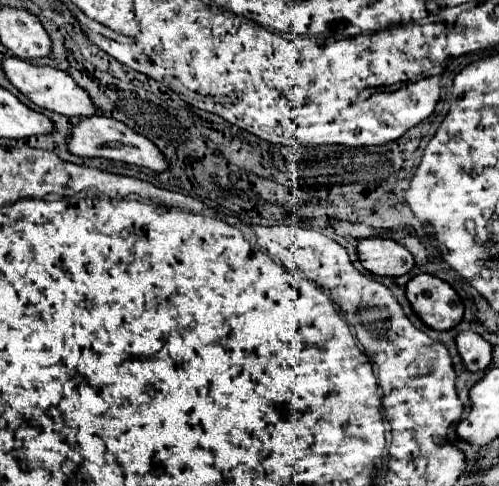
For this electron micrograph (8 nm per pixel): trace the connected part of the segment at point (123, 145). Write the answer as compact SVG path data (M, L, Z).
M110 117L82 119L80 125L76 125L72 131L72 137L68 141L68 149L70 149L70 153L74 153L78 157L104 157L104 159L112 159L112 161L138 165L138 167L148 167L152 171L166 171L168 169L166 157L152 141L148 141L140 133L134 133L134 129L130 129L126 123L110 119Z

